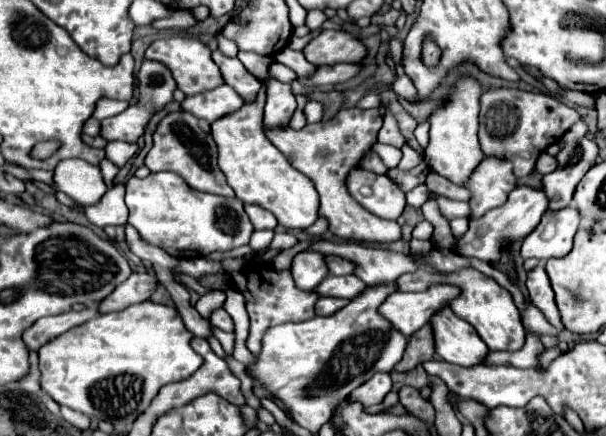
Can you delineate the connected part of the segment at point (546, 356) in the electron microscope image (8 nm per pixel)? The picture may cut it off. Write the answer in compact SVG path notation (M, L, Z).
M553 347L553 349L545 349L545 351L541 351L541 363L535 367L535 369L539 369L539 371L545 371L547 367L549 367L549 363L557 357L557 355L561 355L561 351L557 349L557 347Z

